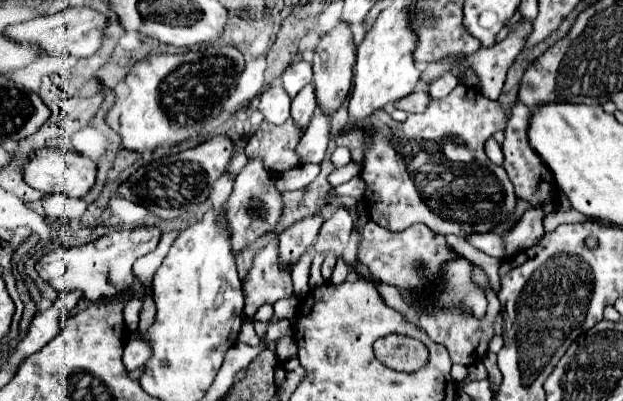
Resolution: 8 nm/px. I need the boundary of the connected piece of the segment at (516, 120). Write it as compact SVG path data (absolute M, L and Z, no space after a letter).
M515 99L511 103L511 109L509 109L509 121L505 127L505 141L501 145L503 155L505 155L503 169L507 171L509 179L513 181L517 197L529 201L533 207L541 205L545 211L553 211L553 207L555 207L555 183L553 183L551 171L545 167L545 163L539 159L539 155L535 151L531 151L531 147L527 143L527 119L529 119L529 107L523 101Z

